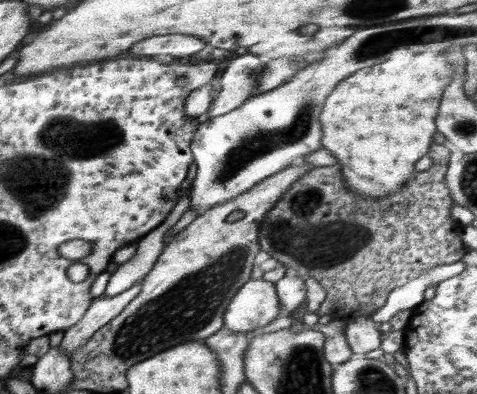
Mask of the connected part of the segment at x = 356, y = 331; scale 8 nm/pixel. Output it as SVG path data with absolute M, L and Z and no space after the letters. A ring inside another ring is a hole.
M370 316L354 318L346 327L344 336L353 354L372 352L381 345L383 333Z

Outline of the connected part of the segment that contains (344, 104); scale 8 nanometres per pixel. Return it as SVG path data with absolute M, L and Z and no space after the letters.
M421 52L422 54L414 54L414 56L406 54L406 56L402 55L399 58L390 58L382 62L382 64L376 64L376 66L364 68L364 70L360 70L360 72L354 72L350 78L340 81L340 84L334 88L334 92L326 98L326 104L324 104L324 108L322 108L322 114L319 116L322 132L324 134L321 140L321 148L330 150L330 152L338 158L340 166L344 168L342 176L344 176L346 186L350 188L355 195L360 195L363 199L386 198L386 196L392 196L396 190L400 190L400 188L404 186L406 179L408 179L409 176L415 172L415 162L427 154L430 145L434 142L432 136L434 136L437 131L435 127L435 120L439 110L439 104L441 103L443 92L447 89L450 81L453 80L455 66L450 62L447 54L444 52Z

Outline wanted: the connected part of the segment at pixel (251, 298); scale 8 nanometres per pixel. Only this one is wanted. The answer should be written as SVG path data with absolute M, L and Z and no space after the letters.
M250 279L238 289L224 313L223 326L232 332L246 333L278 318L281 304L272 281Z

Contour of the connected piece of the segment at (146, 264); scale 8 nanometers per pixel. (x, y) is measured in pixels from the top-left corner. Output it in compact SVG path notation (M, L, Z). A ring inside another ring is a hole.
M191 187L178 198L164 222L137 241L137 253L128 262L119 265L118 270L110 275L104 296L116 296L147 276L148 271L164 250L164 235L189 209L190 193Z

